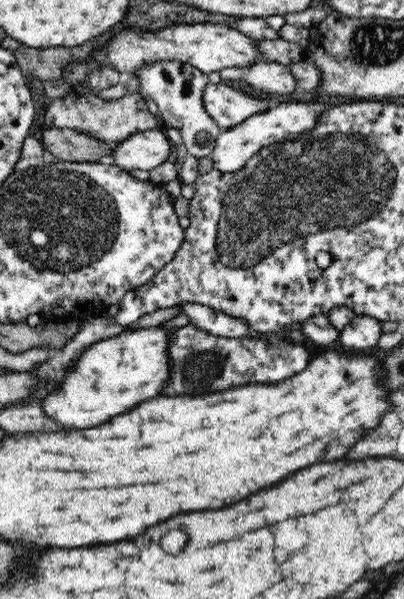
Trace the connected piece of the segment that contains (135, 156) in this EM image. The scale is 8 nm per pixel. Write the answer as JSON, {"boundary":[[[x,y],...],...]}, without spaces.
{"boundary":[[[146,130],[134,133],[128,139],[117,143],[112,151],[115,165],[127,172],[134,169],[152,171],[154,167],[168,161],[174,145],[160,130]]]}

